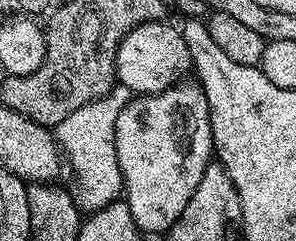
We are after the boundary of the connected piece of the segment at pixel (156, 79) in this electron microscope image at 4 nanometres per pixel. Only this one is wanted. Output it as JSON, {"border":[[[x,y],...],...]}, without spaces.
{"border":[[[156,18],[137,25],[125,34],[115,54],[115,78],[132,94],[153,96],[180,83],[191,68],[192,45],[171,24],[162,24]]]}

